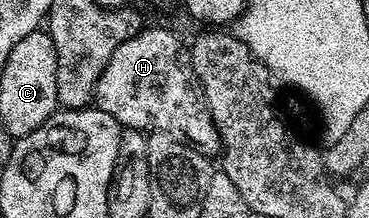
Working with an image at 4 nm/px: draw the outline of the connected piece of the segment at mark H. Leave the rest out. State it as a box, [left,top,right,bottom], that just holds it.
[94,27,220,159]

